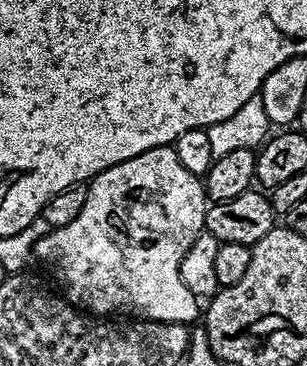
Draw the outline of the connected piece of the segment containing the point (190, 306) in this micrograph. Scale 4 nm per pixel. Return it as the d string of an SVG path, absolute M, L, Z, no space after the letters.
M159 146L150 148L130 160L122 160L122 164L114 164L110 168L106 168L101 174L91 179L87 183L87 187L86 204L82 204L82 212L78 212L78 217L66 228L58 228L46 236L42 236L42 240L38 240L36 245L35 257L41 258L56 273L56 282L60 285L59 293L71 306L75 306L77 310L89 316L131 316L136 320L179 322L181 324L192 324L195 318L197 321L201 317L202 306L196 295L190 292L190 288L186 288L186 284L182 284L180 265L182 256L186 256L190 244L194 244L196 237L204 230L204 213L208 210L209 203L206 201L203 181L197 175L186 172L186 168L182 168L182 160L178 160L172 146Z

